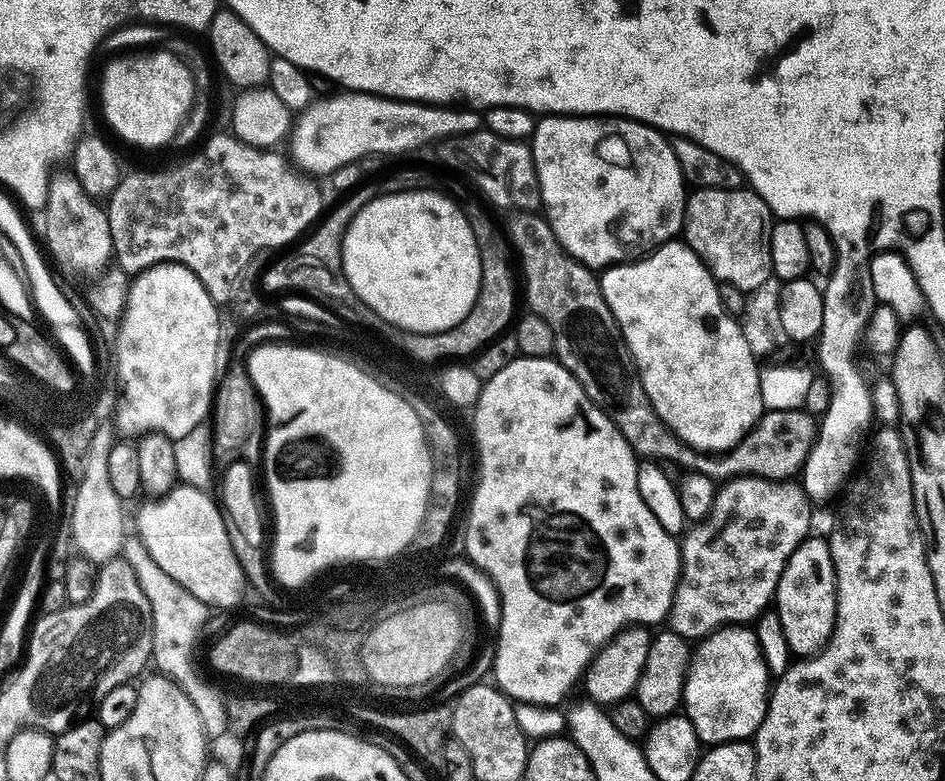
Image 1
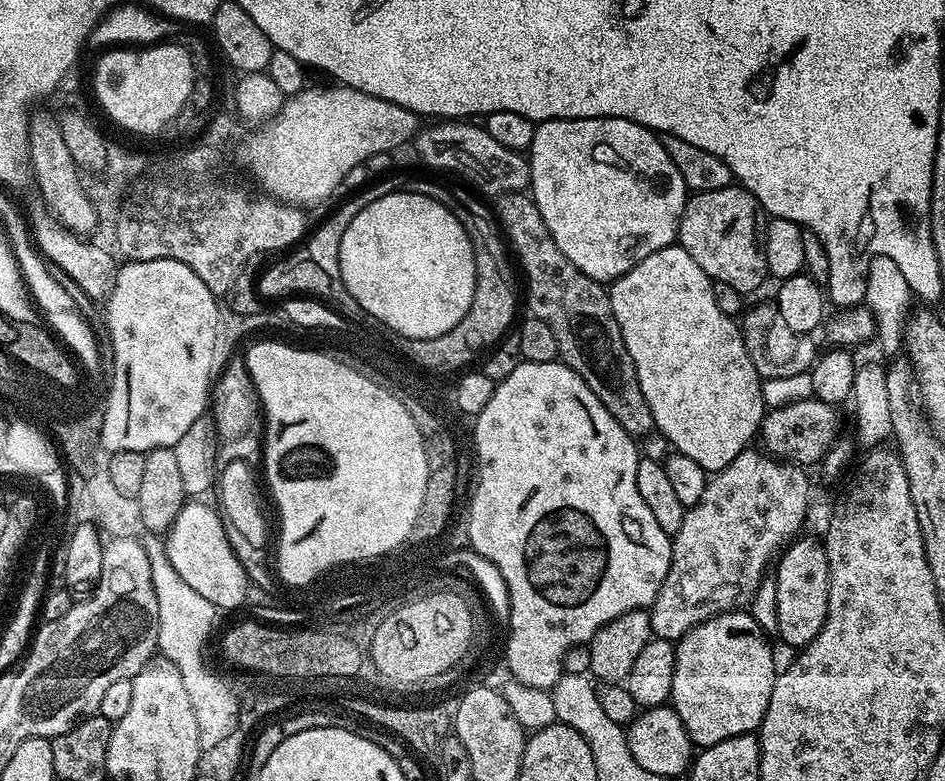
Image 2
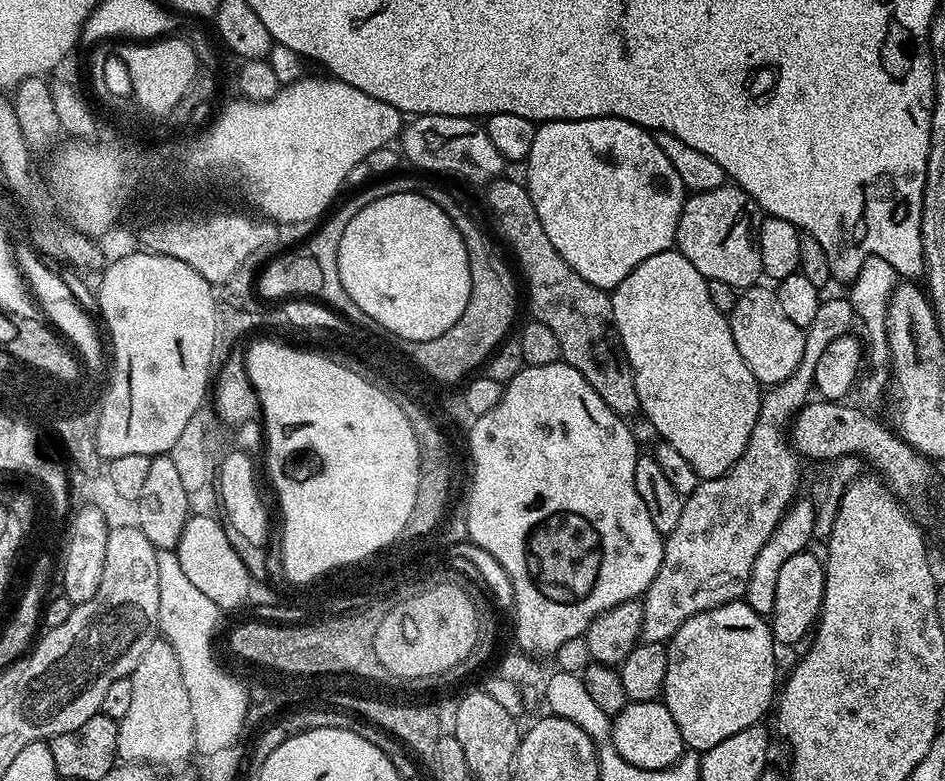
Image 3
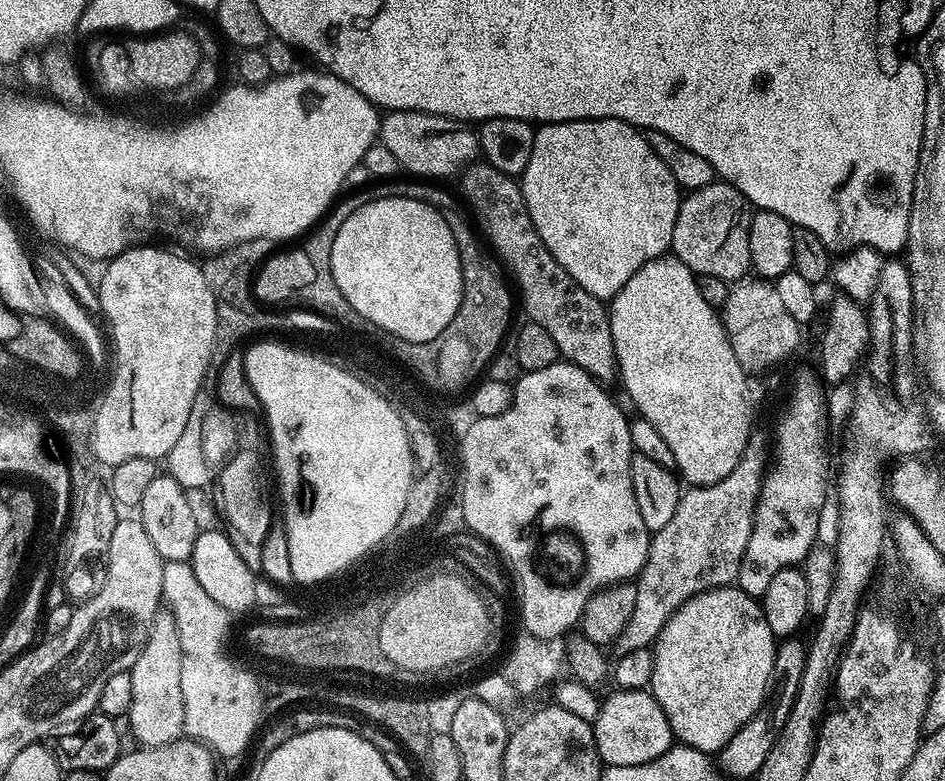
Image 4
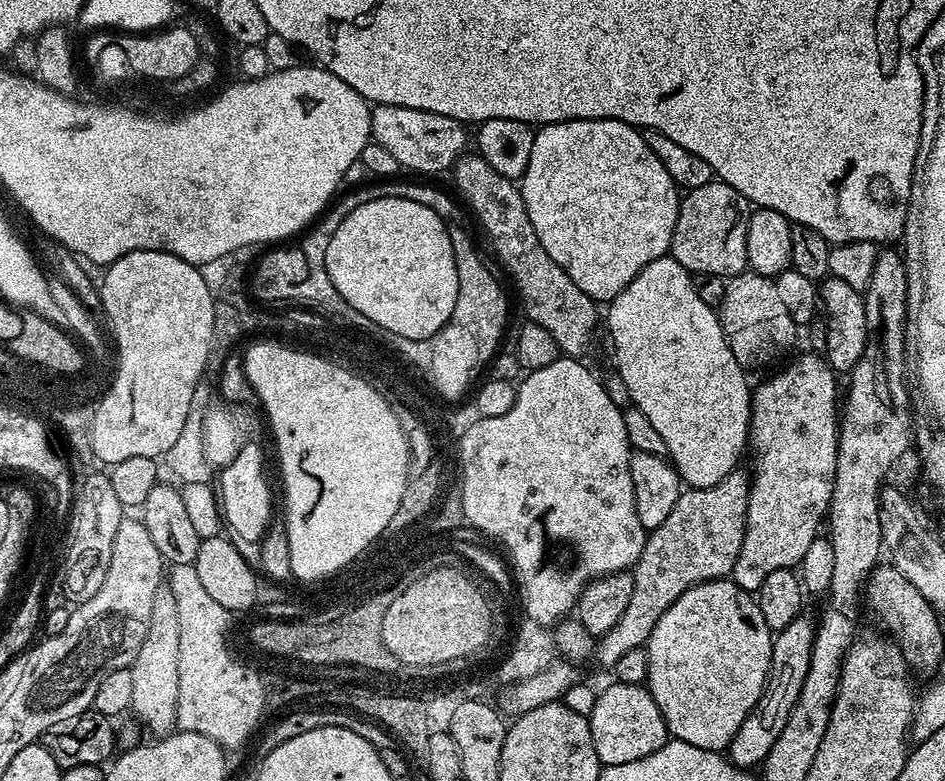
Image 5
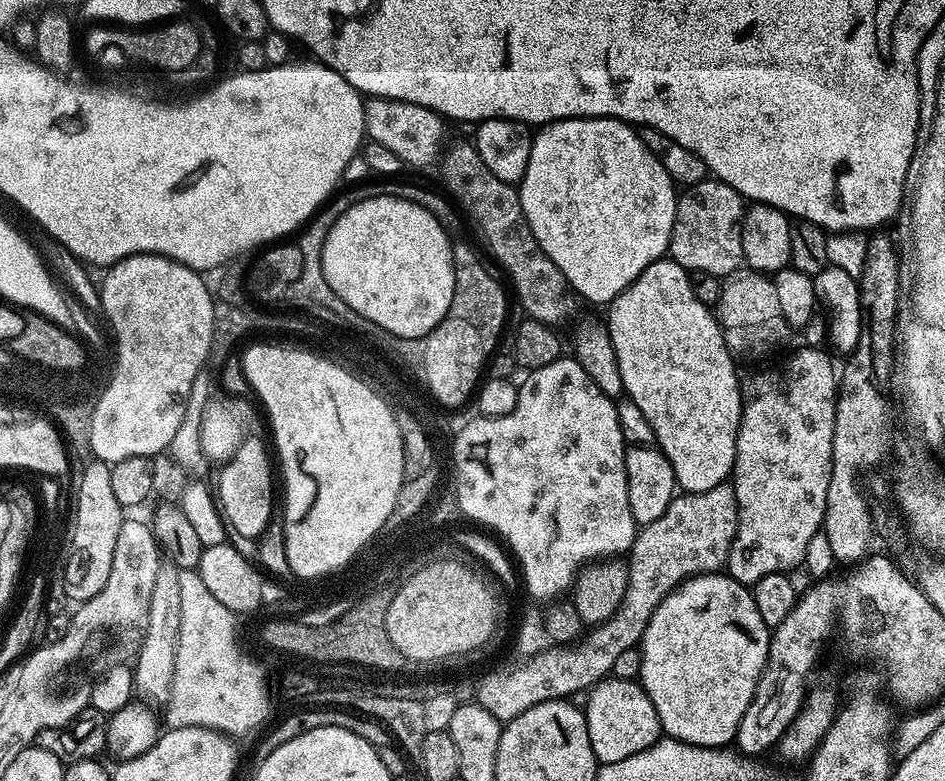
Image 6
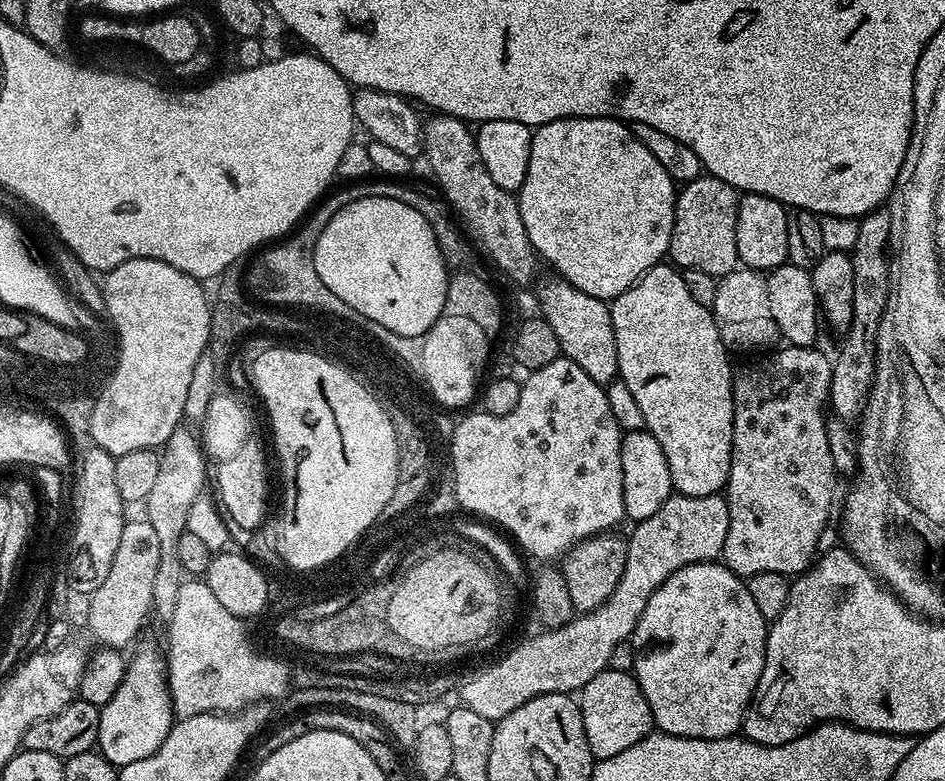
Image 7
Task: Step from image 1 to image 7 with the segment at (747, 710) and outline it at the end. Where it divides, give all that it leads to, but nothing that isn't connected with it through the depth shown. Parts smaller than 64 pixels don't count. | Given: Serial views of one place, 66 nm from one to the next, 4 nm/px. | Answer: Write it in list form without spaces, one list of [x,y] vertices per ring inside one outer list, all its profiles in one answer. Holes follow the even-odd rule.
[[[723,563],[687,564],[674,574],[670,574],[670,578],[666,578],[666,582],[662,582],[654,590],[650,602],[646,602],[646,610],[642,610],[642,618],[637,622],[634,633],[634,647],[636,650],[634,675],[642,694],[646,694],[646,702],[650,706],[653,725],[659,731],[666,732],[670,736],[685,736],[686,738],[713,740],[714,738],[737,735],[741,731],[744,714],[748,710],[748,705],[752,702],[752,696],[756,693],[760,675],[764,669],[764,647],[768,641],[769,627],[769,621],[764,620],[762,613],[758,611],[758,606],[754,606],[754,598],[750,598],[747,583],[735,572],[731,572]]]

